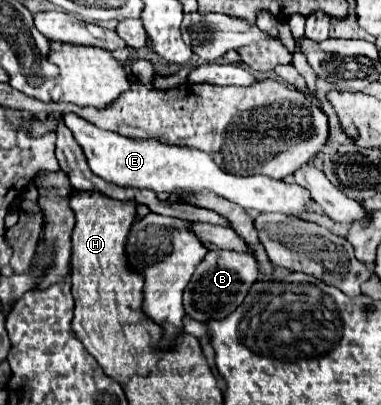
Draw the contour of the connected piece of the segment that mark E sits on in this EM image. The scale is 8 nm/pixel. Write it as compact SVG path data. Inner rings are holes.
M74 113L60 115L62 123L72 131L76 143L82 147L82 153L88 161L88 167L94 175L116 183L124 187L148 187L156 193L172 193L172 191L214 191L216 195L222 195L230 199L232 203L242 205L244 209L254 207L258 211L278 211L278 213L298 213L306 211L306 205L312 201L310 193L304 187L298 187L298 183L286 183L276 181L266 175L252 175L252 177L238 177L222 171L210 155L194 149L182 149L182 147L170 147L164 143L152 141L134 141L126 139L122 135L114 135L110 131L102 131L94 127L92 123L86 123L82 117Z

